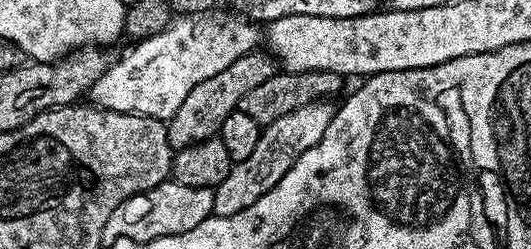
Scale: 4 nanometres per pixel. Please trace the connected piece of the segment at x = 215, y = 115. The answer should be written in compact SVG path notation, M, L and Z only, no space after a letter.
M256 50L237 58L237 62L225 66L225 70L213 74L213 78L205 78L205 82L197 82L193 90L189 90L185 102L181 102L177 114L173 114L166 121L167 133L172 149L188 148L194 144L200 144L206 140L218 137L221 130L221 122L229 118L229 114L237 111L241 98L249 94L261 82L269 82L277 74L277 61L270 51Z

